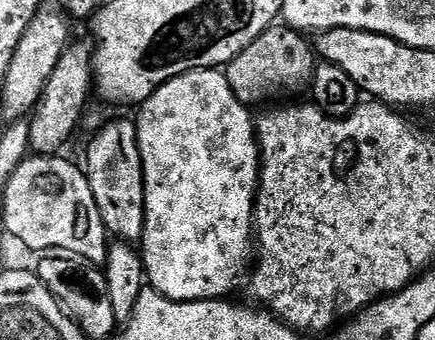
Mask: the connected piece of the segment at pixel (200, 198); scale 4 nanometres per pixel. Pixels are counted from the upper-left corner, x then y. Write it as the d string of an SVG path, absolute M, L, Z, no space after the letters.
M191 70L166 84L162 84L139 107L140 115L134 121L144 169L144 237L142 253L144 271L148 273L147 285L175 302L211 302L224 300L245 277L254 262L254 219L256 216L256 191L260 189L260 144L256 124L249 107L242 105L228 83L227 73L215 70Z

